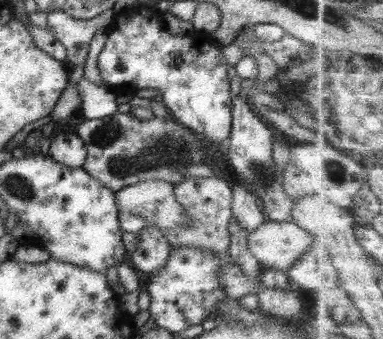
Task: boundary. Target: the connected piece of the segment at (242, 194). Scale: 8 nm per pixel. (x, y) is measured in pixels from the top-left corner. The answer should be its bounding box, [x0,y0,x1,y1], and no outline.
[230,185,265,232]

